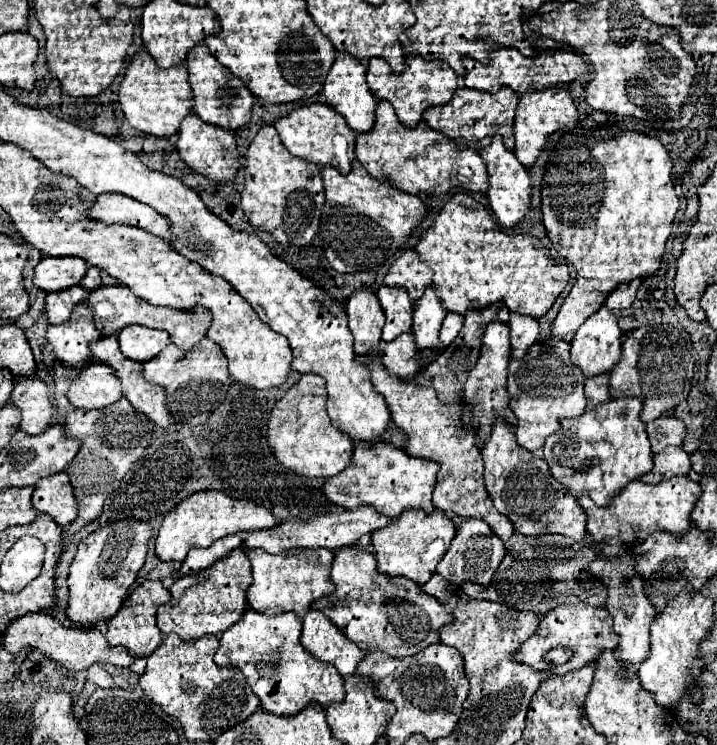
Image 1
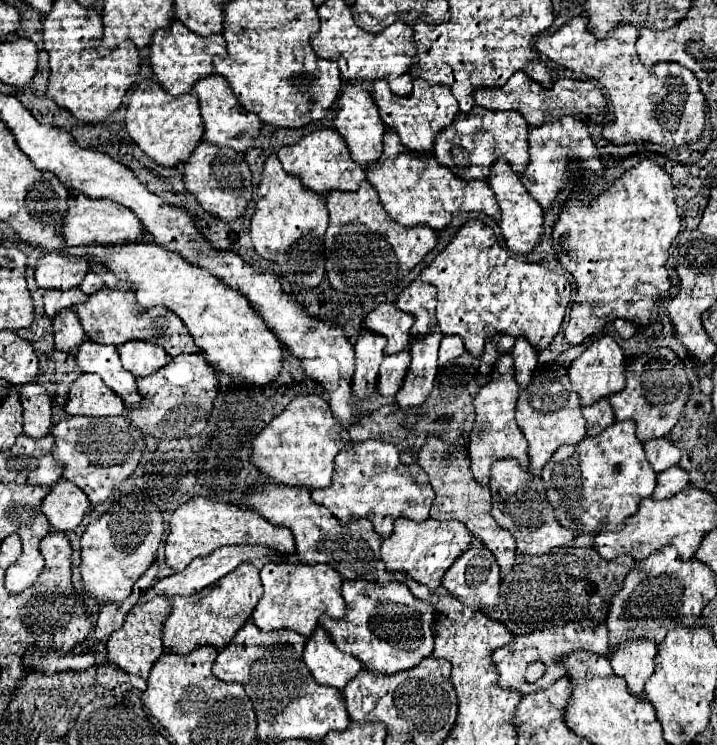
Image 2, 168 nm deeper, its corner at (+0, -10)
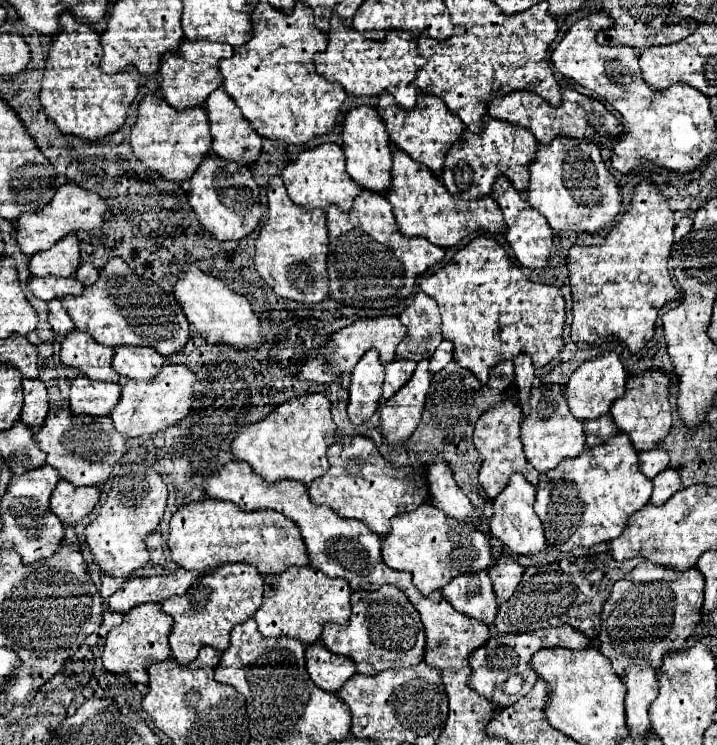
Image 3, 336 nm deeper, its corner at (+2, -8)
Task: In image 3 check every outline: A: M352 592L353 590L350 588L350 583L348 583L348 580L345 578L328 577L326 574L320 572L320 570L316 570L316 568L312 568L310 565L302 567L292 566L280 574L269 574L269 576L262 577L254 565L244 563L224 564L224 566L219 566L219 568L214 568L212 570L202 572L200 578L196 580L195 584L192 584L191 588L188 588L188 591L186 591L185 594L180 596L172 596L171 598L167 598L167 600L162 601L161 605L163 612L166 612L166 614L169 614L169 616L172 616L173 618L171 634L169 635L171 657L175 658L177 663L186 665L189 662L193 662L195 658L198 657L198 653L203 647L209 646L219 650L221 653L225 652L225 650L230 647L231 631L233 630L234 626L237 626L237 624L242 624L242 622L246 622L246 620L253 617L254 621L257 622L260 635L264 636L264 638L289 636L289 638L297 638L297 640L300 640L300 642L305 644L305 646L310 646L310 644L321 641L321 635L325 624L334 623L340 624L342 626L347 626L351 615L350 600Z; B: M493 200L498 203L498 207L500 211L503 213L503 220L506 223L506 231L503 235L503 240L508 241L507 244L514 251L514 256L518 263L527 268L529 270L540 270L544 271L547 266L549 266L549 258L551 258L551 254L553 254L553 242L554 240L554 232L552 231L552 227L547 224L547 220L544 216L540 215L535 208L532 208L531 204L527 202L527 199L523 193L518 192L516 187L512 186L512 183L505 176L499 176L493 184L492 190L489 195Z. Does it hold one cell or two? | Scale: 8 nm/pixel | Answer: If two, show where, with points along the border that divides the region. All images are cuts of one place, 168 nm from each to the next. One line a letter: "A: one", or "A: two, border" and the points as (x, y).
A: two, border (264, 577), (262, 579), (262, 601), (253, 614), (254, 616)
B: one

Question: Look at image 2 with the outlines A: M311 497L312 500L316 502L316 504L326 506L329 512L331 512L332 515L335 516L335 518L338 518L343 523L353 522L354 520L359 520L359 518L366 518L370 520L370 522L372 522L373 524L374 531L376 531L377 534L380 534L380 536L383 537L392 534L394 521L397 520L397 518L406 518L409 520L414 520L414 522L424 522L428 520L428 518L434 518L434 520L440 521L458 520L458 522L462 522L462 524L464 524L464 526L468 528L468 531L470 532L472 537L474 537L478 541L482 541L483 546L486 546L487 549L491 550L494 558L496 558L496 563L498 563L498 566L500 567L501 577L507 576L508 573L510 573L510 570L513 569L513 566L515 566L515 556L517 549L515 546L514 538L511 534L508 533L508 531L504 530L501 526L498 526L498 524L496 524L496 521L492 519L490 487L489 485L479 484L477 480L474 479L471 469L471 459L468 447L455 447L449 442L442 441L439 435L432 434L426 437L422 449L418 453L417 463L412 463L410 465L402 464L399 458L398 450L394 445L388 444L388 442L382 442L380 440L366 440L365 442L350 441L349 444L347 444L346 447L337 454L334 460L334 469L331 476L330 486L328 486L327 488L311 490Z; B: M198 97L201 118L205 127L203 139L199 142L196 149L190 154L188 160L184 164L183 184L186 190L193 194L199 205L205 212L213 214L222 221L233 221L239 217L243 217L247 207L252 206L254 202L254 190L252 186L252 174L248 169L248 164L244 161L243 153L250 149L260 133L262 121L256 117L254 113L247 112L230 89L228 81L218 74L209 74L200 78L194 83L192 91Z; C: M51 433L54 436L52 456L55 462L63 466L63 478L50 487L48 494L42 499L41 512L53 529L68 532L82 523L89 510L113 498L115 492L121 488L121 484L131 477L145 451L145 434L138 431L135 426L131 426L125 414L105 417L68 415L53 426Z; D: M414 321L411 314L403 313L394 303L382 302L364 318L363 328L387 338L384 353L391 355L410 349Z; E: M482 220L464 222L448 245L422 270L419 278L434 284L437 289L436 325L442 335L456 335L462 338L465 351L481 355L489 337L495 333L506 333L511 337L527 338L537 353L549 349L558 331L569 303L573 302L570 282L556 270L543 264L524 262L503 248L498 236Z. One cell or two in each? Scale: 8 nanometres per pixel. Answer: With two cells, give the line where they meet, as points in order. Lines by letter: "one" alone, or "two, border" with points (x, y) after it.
A: two, border (416, 463), (427, 475), (433, 489), (434, 499), (429, 509), (430, 517)
B: two, border (203, 139), (215, 145), (227, 146), (242, 153)
C: two, border (63, 478), (71, 481), (85, 495), (91, 508)
D: one
E: one

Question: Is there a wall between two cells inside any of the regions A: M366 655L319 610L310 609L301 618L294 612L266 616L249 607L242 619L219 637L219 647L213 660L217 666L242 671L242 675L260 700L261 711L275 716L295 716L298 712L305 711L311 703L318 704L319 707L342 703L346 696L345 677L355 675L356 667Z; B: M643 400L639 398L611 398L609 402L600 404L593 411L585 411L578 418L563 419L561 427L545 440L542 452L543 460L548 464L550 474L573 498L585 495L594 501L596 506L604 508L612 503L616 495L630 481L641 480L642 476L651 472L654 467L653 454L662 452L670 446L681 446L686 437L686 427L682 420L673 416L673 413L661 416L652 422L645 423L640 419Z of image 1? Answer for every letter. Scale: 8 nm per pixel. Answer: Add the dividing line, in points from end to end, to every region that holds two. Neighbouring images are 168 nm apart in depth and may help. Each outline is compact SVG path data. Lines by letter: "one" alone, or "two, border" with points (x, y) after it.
A: two, border (302, 618), (299, 637), (301, 645), (316, 658), (329, 663), (344, 677)
B: two, border (645, 423), (645, 432), (653, 453)

